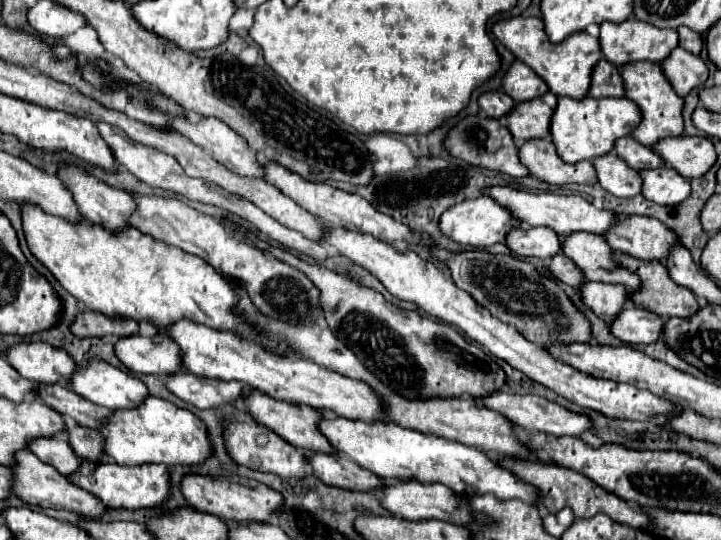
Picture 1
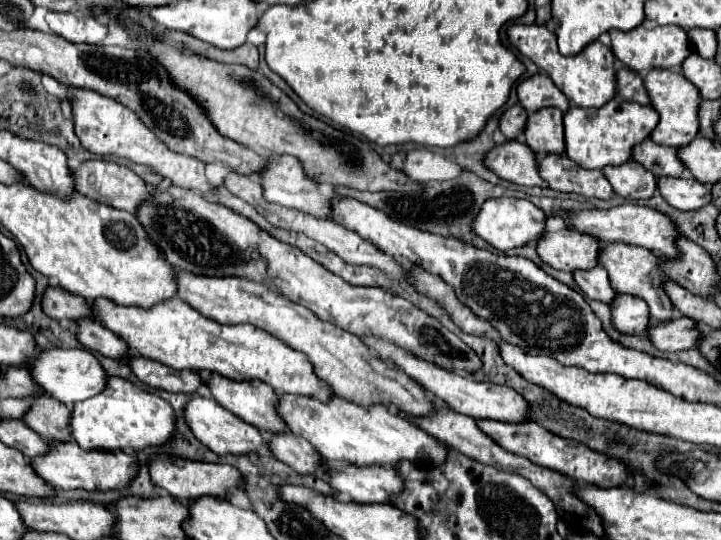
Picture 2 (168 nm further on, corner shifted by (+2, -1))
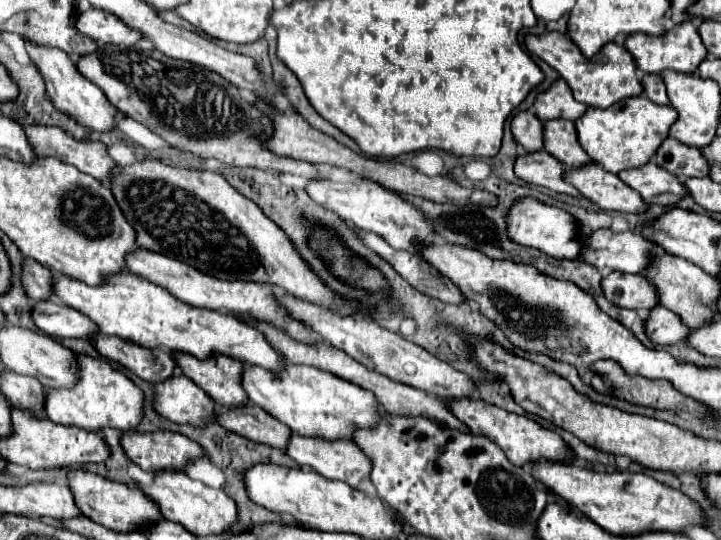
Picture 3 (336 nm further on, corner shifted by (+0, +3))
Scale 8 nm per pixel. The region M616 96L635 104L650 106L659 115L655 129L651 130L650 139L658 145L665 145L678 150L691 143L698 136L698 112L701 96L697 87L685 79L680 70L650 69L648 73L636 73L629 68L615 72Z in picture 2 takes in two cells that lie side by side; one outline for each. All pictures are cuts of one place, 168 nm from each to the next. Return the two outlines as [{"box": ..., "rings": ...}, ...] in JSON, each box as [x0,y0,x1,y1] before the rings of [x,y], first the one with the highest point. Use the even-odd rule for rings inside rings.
[{"box":[615,68,650,106],"rings":[[[629,68],[617,69],[615,72],[616,96],[635,104],[650,106],[642,76]]]},{"box":[642,69,702,150],"rings":[[[650,69],[648,73],[643,74],[642,79],[650,100],[650,108],[655,109],[659,115],[657,126],[651,130],[650,139],[658,145],[676,150],[691,143],[698,136],[699,130],[698,112],[702,98],[697,87],[687,81],[679,69]]]}]

